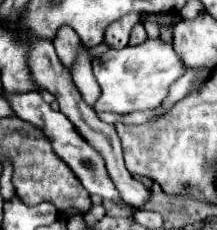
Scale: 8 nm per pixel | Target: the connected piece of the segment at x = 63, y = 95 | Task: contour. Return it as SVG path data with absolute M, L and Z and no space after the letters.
M36 41L32 45L32 51L30 51L30 69L32 69L32 75L34 75L34 81L44 87L46 91L50 91L52 95L56 95L58 103L60 103L60 111L72 121L72 125L76 127L76 131L88 141L88 145L92 145L104 159L106 163L106 171L110 175L110 179L114 181L116 189L120 191L120 197L124 197L124 201L128 201L132 207L142 207L144 201L150 199L150 187L146 187L144 183L136 181L126 165L124 165L124 157L122 157L122 147L120 147L120 139L116 137L116 129L114 125L108 125L108 123L102 123L94 109L88 107L84 101L82 101L82 95L78 93L70 73L60 65L60 59L56 57L56 51L54 51L54 45L50 41Z

